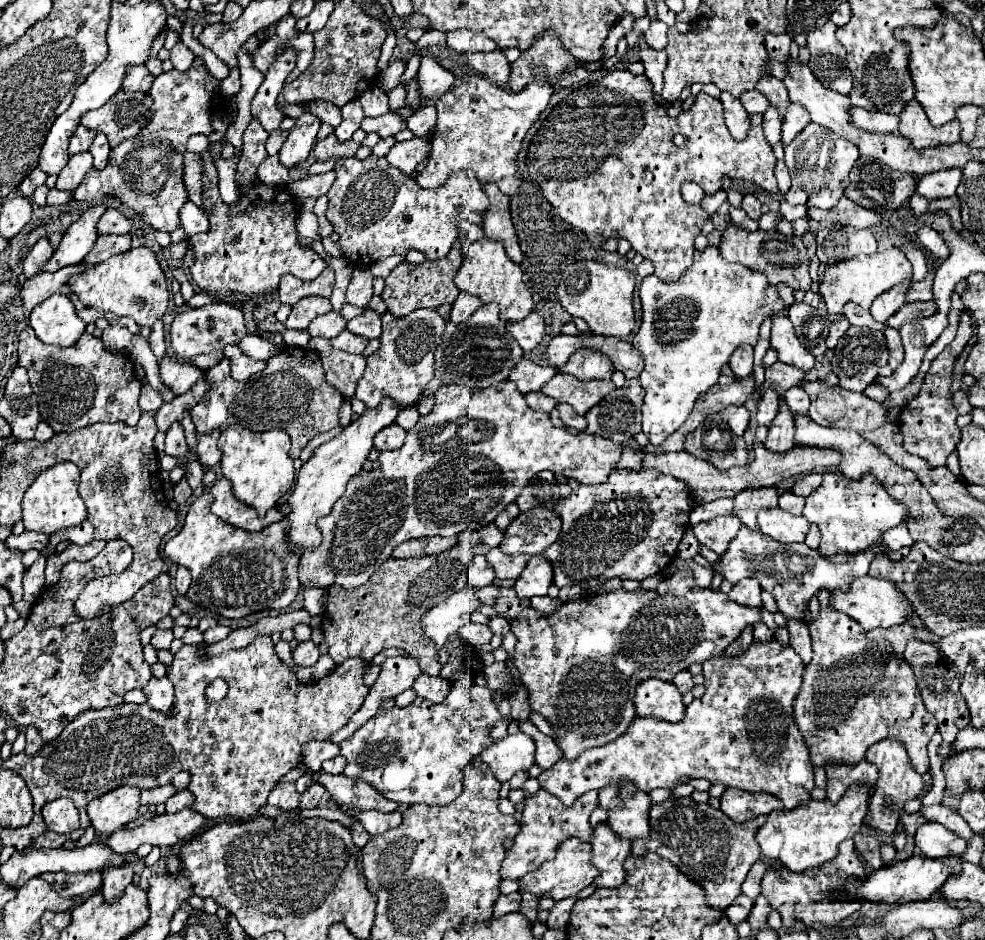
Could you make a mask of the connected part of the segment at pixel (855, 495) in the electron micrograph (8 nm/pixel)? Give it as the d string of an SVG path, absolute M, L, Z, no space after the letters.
M824 472L822 484L806 498L804 518L818 524L822 532L818 550L824 556L836 556L870 548L888 528L910 518L910 512L894 502L878 482L872 482L872 474L862 476L858 482L846 482L846 476L840 472Z

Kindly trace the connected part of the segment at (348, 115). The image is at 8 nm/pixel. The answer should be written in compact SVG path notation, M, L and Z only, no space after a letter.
M354 98L354 100L350 100L350 104L342 106L340 112L342 112L342 122L340 122L340 126L334 130L334 134L336 134L336 138L338 138L340 142L346 142L346 140L350 140L352 134L360 128L360 122L362 122L362 118L364 118L364 112L362 112L362 106L360 106L358 98Z

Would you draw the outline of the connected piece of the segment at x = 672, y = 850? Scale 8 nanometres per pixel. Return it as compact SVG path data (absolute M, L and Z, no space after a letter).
M692 798L666 800L662 804L652 802L650 838L646 838L646 848L676 864L690 880L702 884L708 904L724 910L742 894L740 886L752 864L760 858L754 836L762 824L766 824L766 816L734 824L720 810L714 810L708 804L696 804Z

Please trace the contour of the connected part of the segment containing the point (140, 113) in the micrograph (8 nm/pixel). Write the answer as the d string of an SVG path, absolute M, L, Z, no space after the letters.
M116 92L102 108L82 116L82 126L94 128L108 136L110 146L118 146L138 132L150 120L152 100L146 92Z

